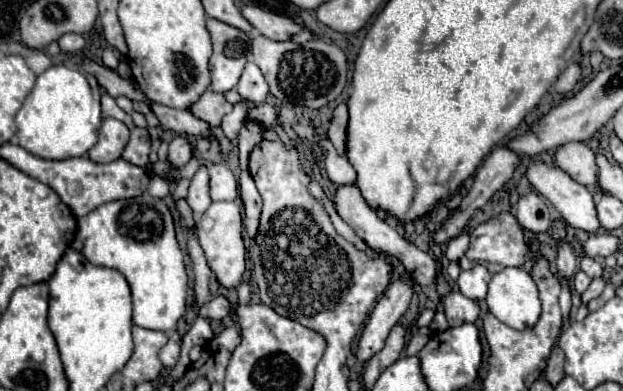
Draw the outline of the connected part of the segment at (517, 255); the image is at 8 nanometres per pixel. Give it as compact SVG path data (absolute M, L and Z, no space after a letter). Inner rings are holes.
M513 214L491 218L471 232L471 246L465 258L471 264L497 262L501 266L523 266L527 244Z

